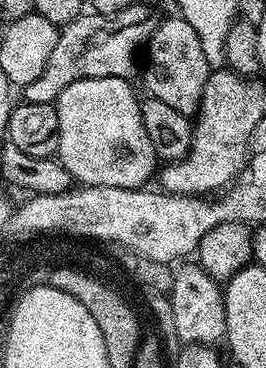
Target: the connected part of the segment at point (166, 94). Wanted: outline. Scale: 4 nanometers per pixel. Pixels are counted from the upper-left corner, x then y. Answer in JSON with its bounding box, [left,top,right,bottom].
[143,16,211,115]

